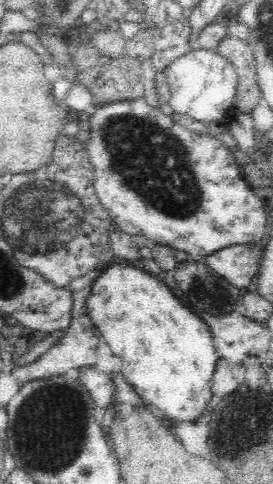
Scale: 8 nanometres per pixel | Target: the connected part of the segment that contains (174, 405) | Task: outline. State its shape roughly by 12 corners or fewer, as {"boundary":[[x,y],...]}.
{"boundary":[[112,263],[85,307],[144,403],[194,420],[212,331],[164,281]]}

